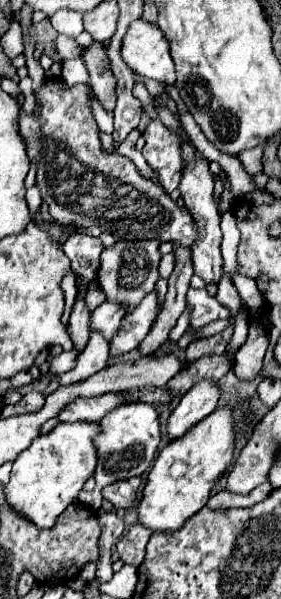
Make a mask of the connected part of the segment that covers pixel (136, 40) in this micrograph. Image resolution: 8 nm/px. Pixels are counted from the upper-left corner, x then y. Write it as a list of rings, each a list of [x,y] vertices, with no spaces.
[[[134,20],[122,38],[120,54],[132,72],[164,84],[174,84],[176,74],[170,44],[166,44],[162,32],[158,32],[154,24]]]

